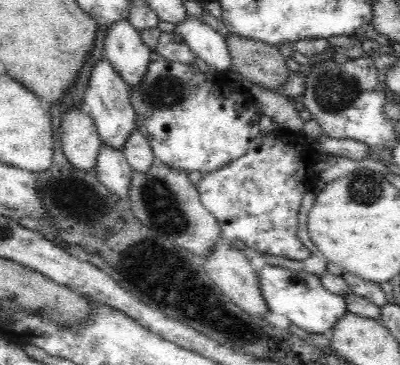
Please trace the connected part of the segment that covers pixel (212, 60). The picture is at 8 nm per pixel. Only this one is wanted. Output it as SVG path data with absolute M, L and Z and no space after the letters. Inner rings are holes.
M188 17L176 25L176 33L182 35L194 55L200 57L212 69L212 73L224 75L234 71L226 39L210 25L198 21L196 17Z

